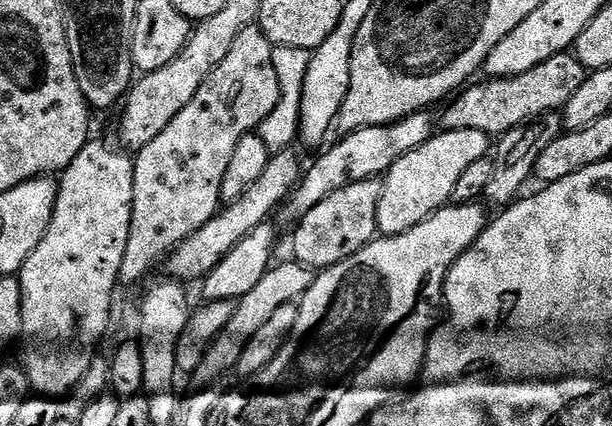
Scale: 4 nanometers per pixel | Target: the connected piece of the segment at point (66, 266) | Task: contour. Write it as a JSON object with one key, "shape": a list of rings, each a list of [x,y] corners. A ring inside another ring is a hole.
{"shape":[[[88,141],[76,159],[61,172],[63,180],[60,178],[57,183],[59,196],[49,229],[17,276],[23,298],[21,365],[29,377],[32,392],[43,397],[70,396],[74,392],[81,377],[89,373],[89,365],[97,358],[95,346],[102,341],[111,319],[111,298],[119,283],[121,261],[129,241],[135,172],[134,158],[126,150],[116,147]]]}

